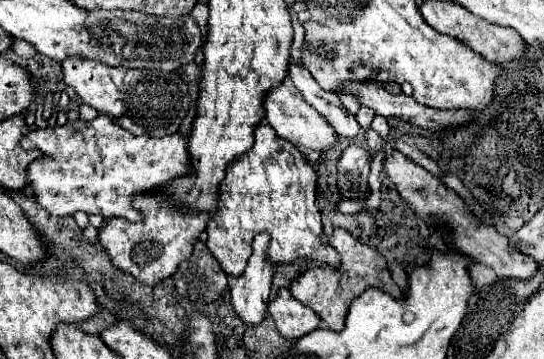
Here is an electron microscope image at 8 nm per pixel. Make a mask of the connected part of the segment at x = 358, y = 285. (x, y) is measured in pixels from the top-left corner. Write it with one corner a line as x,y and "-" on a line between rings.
335,228
335,232
329,236
329,244
339,252
341,268
339,270
329,268
329,266
327,268
311,268
305,274
301,274
297,280
291,282
293,298
297,298
305,306
311,306
321,316
321,320
325,322
327,328
339,332
345,326
345,316
347,316
349,304
365,288
379,288
379,290
391,294
393,298
401,298
403,296
403,292
393,282
393,278
391,278
391,274
387,270
385,258
377,250
361,244
357,238
353,238
343,228

